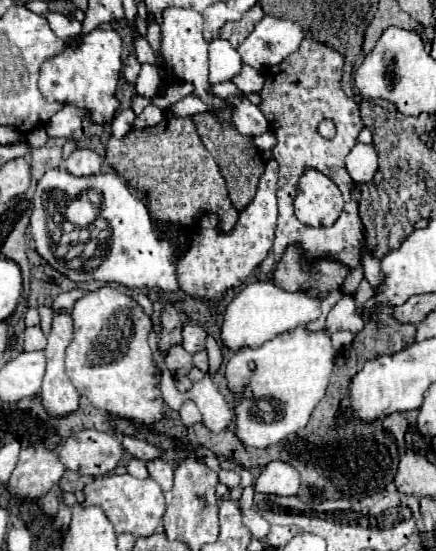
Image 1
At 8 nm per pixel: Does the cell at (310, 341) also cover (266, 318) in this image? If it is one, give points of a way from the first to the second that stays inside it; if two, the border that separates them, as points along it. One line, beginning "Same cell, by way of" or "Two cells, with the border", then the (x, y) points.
Two cells, with the border (236, 351), (247, 347), (261, 346), (264, 342), (268, 342), (268, 340), (278, 336), (278, 334), (294, 330), (298, 326), (306, 327)

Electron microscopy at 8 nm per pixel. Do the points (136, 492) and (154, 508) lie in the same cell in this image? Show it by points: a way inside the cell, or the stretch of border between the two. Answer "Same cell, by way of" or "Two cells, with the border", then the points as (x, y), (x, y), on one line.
Same cell, by way of (145, 505)

